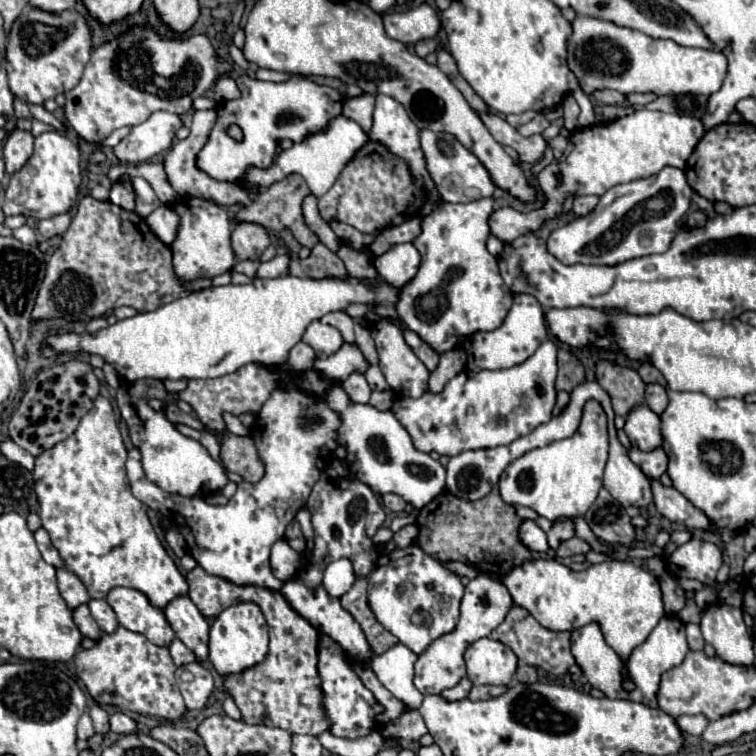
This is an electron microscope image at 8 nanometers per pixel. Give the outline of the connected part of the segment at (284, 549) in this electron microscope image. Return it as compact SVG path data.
M279 540L273 544L273 548L271 548L271 570L273 570L275 578L279 578L283 582L293 578L299 572L301 564L303 564L301 552L293 550L287 540Z

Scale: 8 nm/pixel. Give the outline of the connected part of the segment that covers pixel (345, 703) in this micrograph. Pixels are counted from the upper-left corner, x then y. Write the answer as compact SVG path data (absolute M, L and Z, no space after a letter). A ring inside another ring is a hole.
M321 634L319 674L321 674L321 680L323 680L323 684L321 684L323 706L325 706L325 712L329 714L331 722L333 722L333 726L331 726L333 734L345 736L345 738L359 738L359 736L369 734L373 728L381 728L381 724L377 724L373 720L373 716L377 712L381 712L381 706L377 706L373 694L361 684L357 674L349 668L349 662L347 662L347 656L345 656L343 648L325 634Z

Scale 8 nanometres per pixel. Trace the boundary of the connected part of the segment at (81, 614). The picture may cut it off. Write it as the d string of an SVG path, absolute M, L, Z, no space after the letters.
M79 606L77 610L73 610L73 620L75 620L75 624L77 624L77 628L81 630L83 636L87 636L87 638L91 638L95 642L99 640L101 628L93 620L93 616L89 614L89 608L87 606Z

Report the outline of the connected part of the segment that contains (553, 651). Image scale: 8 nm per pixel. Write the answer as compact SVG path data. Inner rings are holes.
M513 606L511 612L507 614L507 618L495 628L493 638L503 642L505 646L509 646L519 660L535 666L535 668L543 668L551 674L565 674L569 670L569 666L575 664L575 658L569 650L569 632L551 632L545 630L543 626L539 626L539 622L521 606Z

